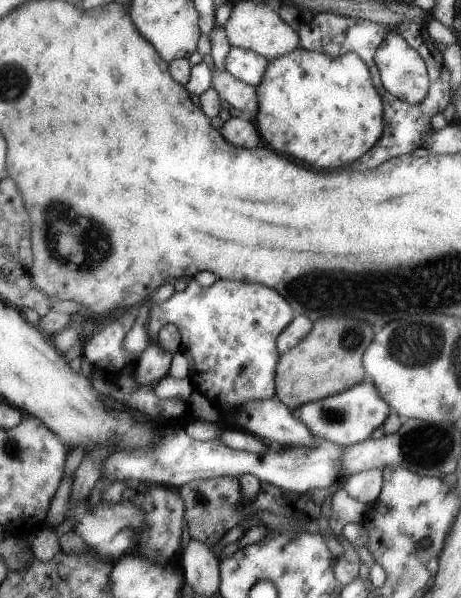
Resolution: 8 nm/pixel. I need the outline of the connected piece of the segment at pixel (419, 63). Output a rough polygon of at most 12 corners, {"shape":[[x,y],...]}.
{"shape":[[399,32],[375,59],[383,87],[419,104],[431,80],[424,57]]}

